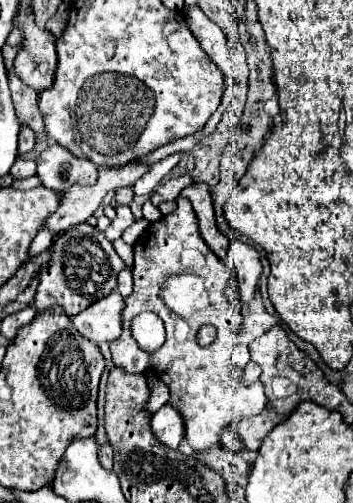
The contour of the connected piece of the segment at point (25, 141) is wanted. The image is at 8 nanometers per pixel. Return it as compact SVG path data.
M23 127L19 133L19 153L27 153L35 145L35 135L31 129Z

